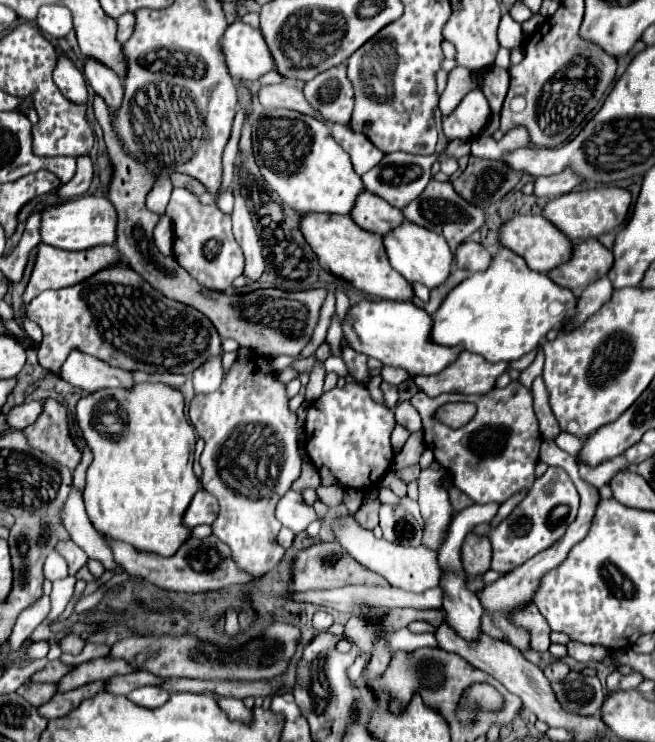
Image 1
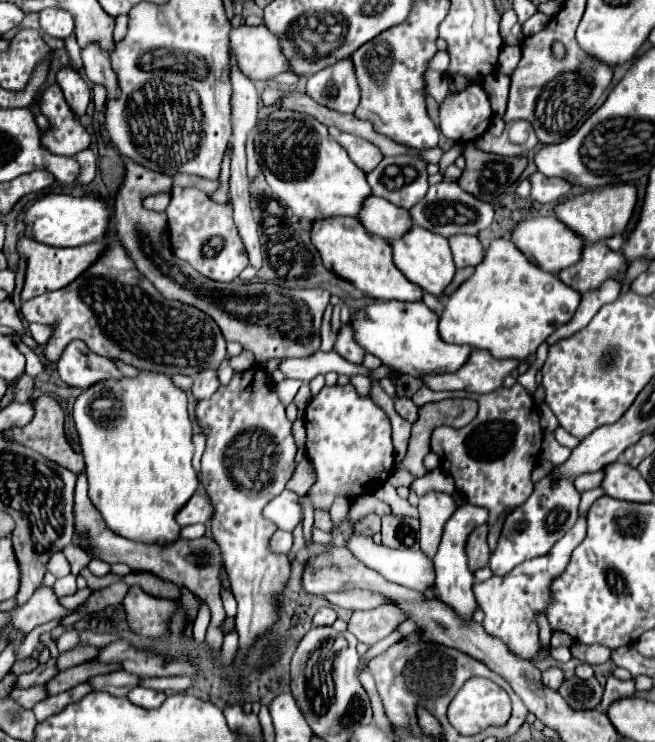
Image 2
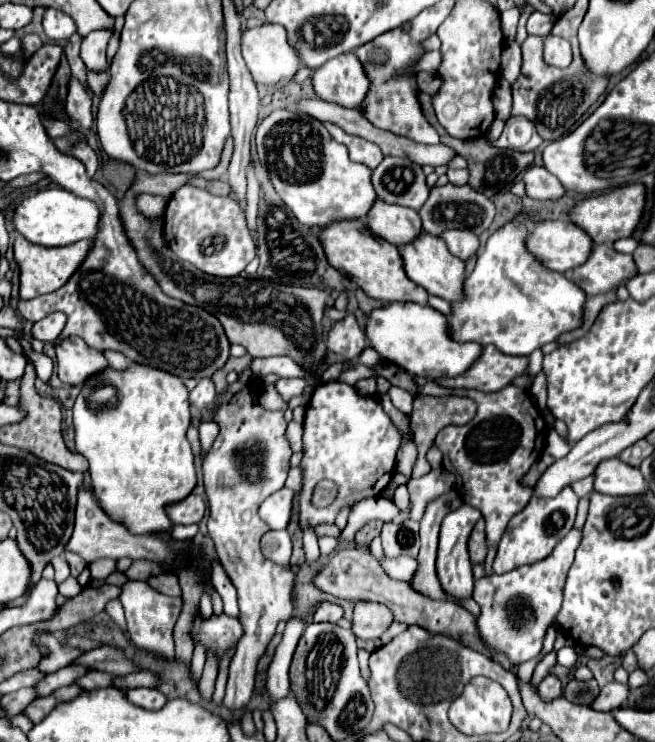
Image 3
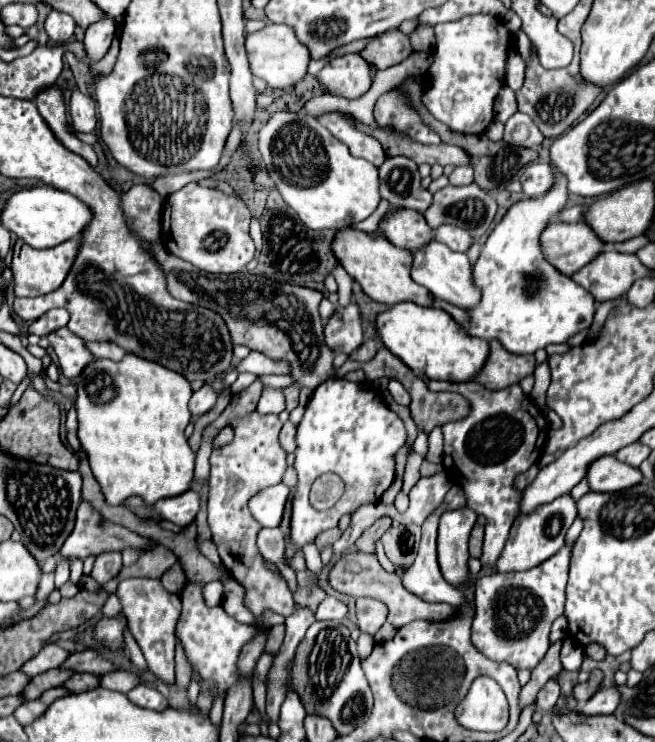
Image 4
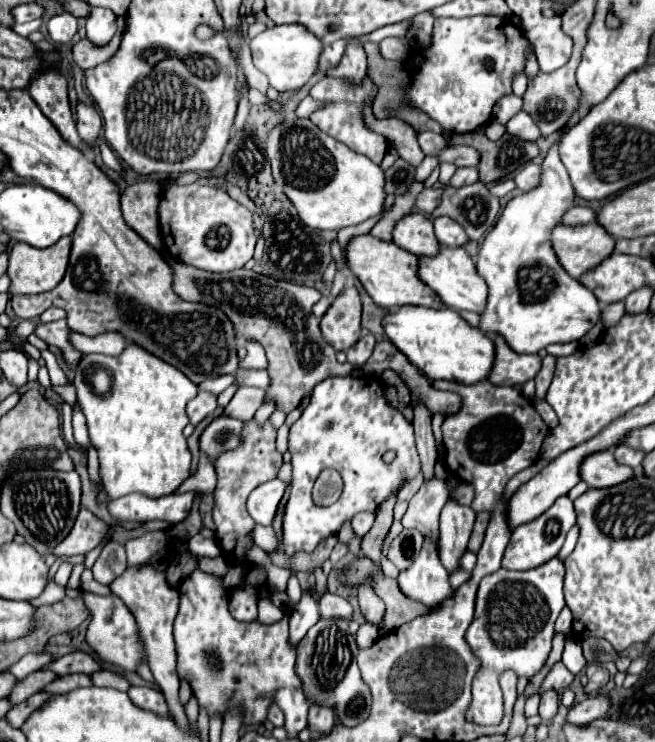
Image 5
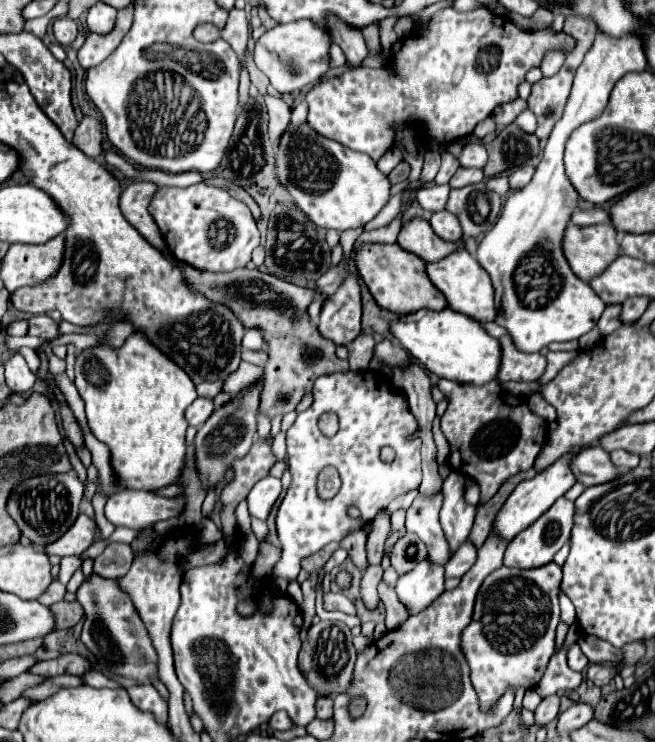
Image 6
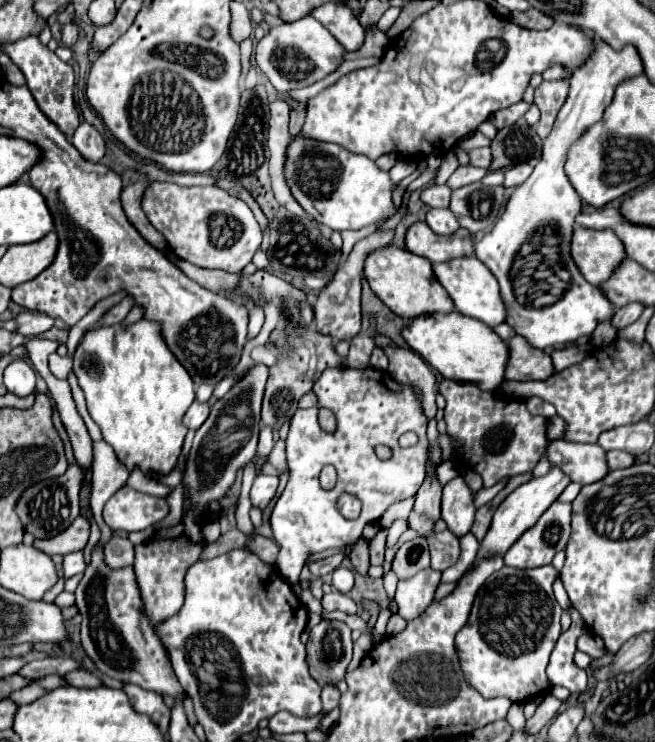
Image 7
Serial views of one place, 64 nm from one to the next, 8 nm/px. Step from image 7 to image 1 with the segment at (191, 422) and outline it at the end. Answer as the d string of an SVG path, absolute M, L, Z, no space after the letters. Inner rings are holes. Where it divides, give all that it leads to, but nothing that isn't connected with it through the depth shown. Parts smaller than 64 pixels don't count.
M222 356L206 360L200 368L194 370L194 390L196 392L212 392L220 386L224 378L224 368L222 368Z

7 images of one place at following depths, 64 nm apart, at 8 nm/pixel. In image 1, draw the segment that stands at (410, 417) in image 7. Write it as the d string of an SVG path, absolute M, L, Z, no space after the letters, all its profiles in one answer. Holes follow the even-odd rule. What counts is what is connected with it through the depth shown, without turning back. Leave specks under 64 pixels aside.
M346 384L344 388L334 388L326 394L322 394L314 404L308 408L306 418L306 452L320 472L324 486L340 486L340 488L356 488L356 490L372 490L372 486L378 486L382 474L390 468L394 450L390 444L390 434L394 430L394 412L388 410L384 404L378 404L370 398L368 390L356 384Z

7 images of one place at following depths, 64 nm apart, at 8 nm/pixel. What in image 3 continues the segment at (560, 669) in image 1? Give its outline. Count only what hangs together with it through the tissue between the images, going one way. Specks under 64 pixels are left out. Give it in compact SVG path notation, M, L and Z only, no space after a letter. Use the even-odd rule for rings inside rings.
M548 674L548 676L544 676L542 682L538 684L538 690L540 690L540 696L542 696L542 698L552 700L552 698L558 698L558 696L562 694L562 684L560 684L560 680L558 680L554 674Z

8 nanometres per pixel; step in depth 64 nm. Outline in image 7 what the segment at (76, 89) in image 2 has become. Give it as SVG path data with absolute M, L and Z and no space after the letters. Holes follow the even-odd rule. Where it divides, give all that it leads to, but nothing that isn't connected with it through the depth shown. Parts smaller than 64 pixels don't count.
M82 122L74 136L72 136L72 144L76 146L76 150L92 160L92 162L100 162L100 158L104 156L104 140L102 140L102 134L96 130L96 126L88 124L88 122Z

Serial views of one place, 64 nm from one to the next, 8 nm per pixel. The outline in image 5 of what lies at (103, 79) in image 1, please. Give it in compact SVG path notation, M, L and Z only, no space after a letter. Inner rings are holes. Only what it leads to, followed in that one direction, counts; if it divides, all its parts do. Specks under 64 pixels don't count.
M92 8L92 14L86 20L86 38L94 46L102 48L112 40L114 34L116 34L116 16L104 8Z

